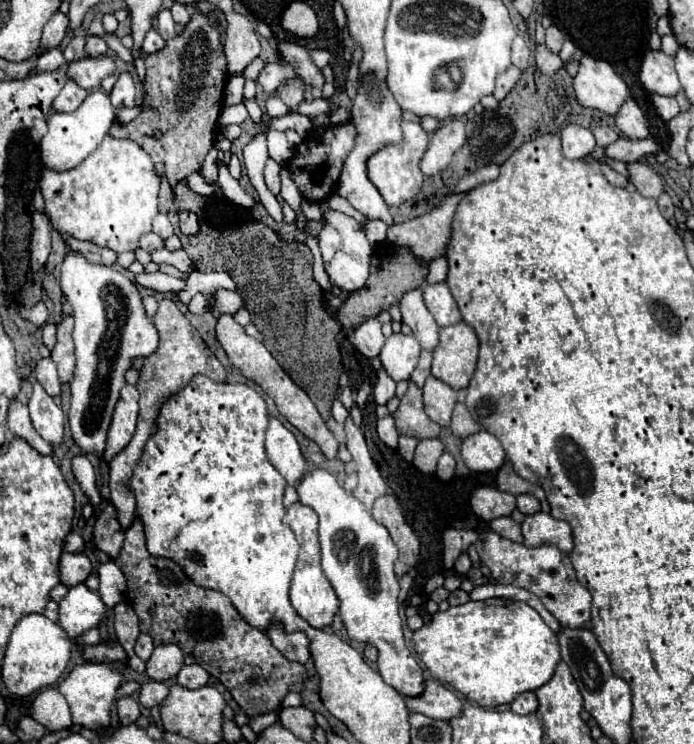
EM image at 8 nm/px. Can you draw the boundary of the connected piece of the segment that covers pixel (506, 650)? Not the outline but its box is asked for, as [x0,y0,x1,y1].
[413,599,559,707]

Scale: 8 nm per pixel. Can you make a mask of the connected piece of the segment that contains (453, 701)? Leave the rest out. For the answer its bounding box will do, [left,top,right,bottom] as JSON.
[405,679,463,721]

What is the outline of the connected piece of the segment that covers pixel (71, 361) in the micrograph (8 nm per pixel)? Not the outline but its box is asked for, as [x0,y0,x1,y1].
[51,315,75,383]

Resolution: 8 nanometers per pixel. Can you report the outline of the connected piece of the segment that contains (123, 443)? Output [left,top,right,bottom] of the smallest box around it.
[103,385,139,461]

